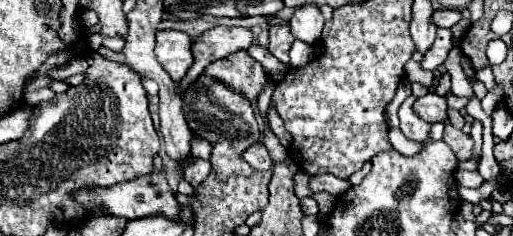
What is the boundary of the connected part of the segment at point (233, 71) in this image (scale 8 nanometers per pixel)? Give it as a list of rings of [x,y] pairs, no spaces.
[[[244,50],[228,56],[228,58],[212,62],[204,70],[204,74],[226,82],[234,90],[242,90],[250,102],[256,102],[256,98],[268,78],[262,64],[252,60]]]

